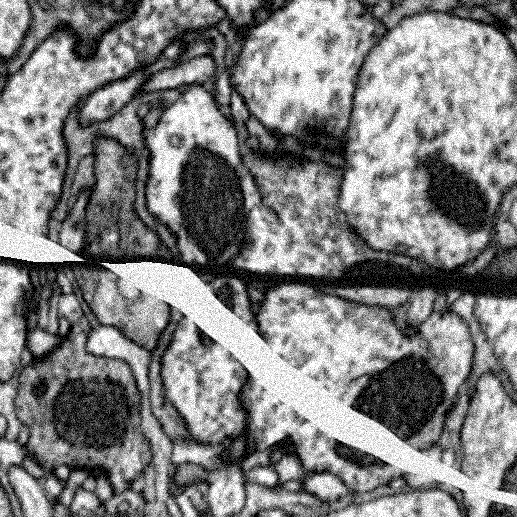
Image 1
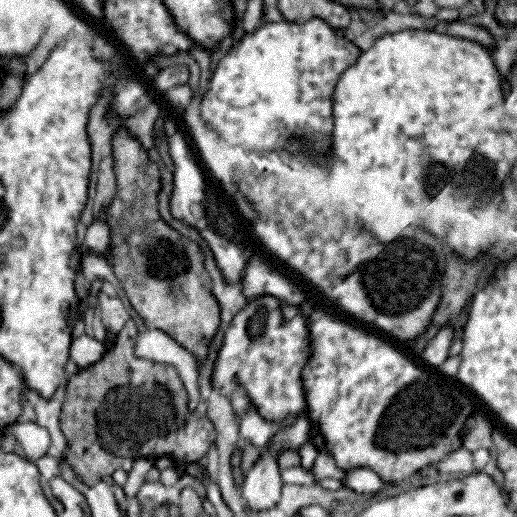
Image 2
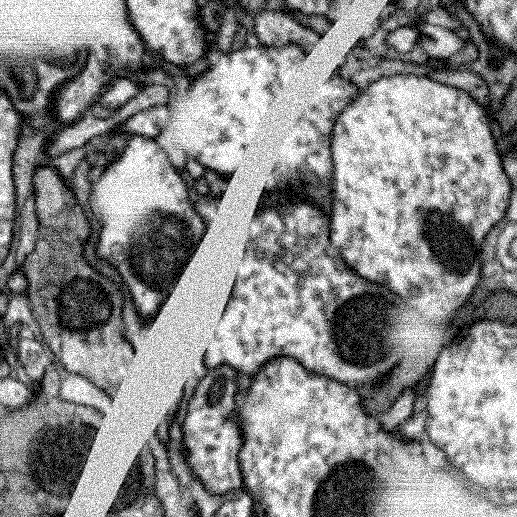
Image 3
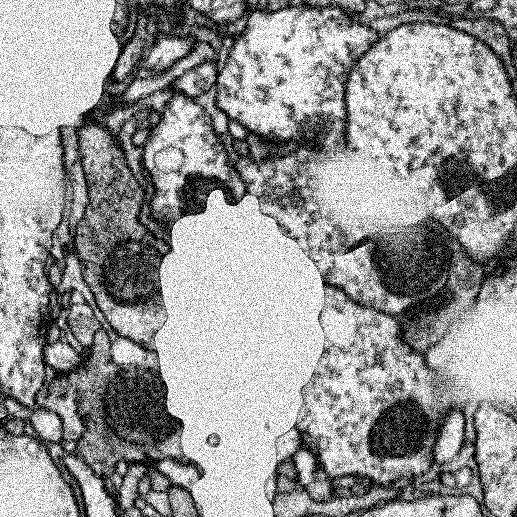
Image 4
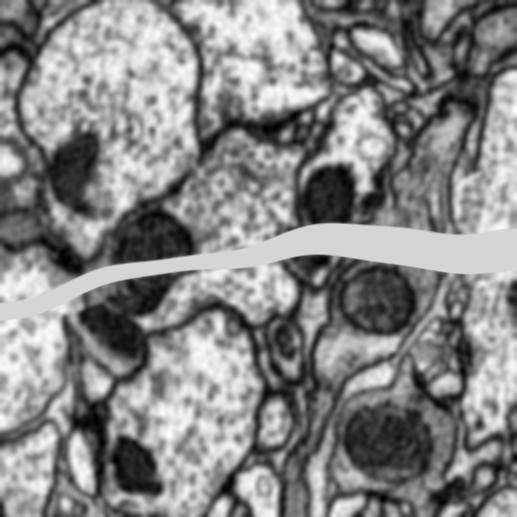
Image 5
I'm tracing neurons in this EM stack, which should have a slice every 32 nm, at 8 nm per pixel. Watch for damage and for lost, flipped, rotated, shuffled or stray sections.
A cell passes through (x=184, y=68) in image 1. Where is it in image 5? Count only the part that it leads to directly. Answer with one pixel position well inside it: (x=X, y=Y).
(x=346, y=70)

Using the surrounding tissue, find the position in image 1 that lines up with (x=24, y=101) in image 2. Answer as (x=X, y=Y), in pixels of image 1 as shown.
(x=4, y=97)

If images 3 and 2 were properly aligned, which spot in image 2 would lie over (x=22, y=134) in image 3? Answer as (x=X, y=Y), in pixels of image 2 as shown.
(x=98, y=88)

